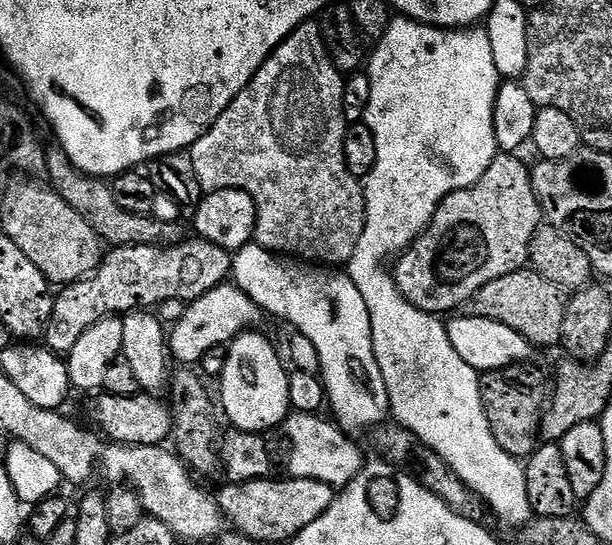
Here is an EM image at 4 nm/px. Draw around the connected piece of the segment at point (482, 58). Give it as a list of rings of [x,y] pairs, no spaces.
[[[395,17],[389,23],[387,33],[383,33],[383,37],[376,40],[374,47],[377,48],[374,51],[372,48],[371,58],[367,63],[367,74],[371,81],[371,101],[367,105],[363,121],[371,129],[371,133],[375,133],[375,153],[377,156],[375,157],[375,165],[363,179],[363,190],[365,192],[363,237],[359,237],[359,245],[347,264],[347,273],[351,277],[351,281],[355,281],[355,289],[359,289],[359,293],[363,293],[363,301],[367,301],[367,313],[371,317],[371,346],[373,346],[371,355],[378,359],[383,379],[386,381],[386,387],[389,390],[389,410],[395,423],[411,432],[416,437],[418,444],[424,444],[434,450],[459,475],[462,481],[479,496],[490,512],[493,510],[503,522],[510,523],[514,529],[517,529],[534,518],[531,501],[527,497],[525,468],[522,460],[511,457],[501,448],[499,441],[495,441],[495,433],[491,433],[491,425],[487,425],[487,413],[483,409],[483,397],[481,396],[481,375],[471,365],[467,365],[467,361],[463,361],[463,357],[459,357],[459,353],[455,353],[455,345],[451,345],[451,341],[445,332],[446,324],[440,323],[437,320],[440,318],[436,314],[419,309],[407,302],[403,293],[398,289],[396,278],[391,274],[390,268],[388,271],[381,264],[384,259],[391,258],[390,260],[392,260],[394,257],[400,256],[410,243],[416,241],[418,235],[425,230],[425,227],[431,221],[435,209],[448,195],[459,189],[467,189],[471,185],[475,185],[475,181],[479,181],[479,177],[483,177],[483,173],[487,173],[491,161],[499,153],[493,118],[495,117],[497,90],[500,89],[503,80],[495,69],[495,56],[491,54],[489,35],[477,25],[464,29],[432,27],[430,23],[417,23],[414,19]]]

